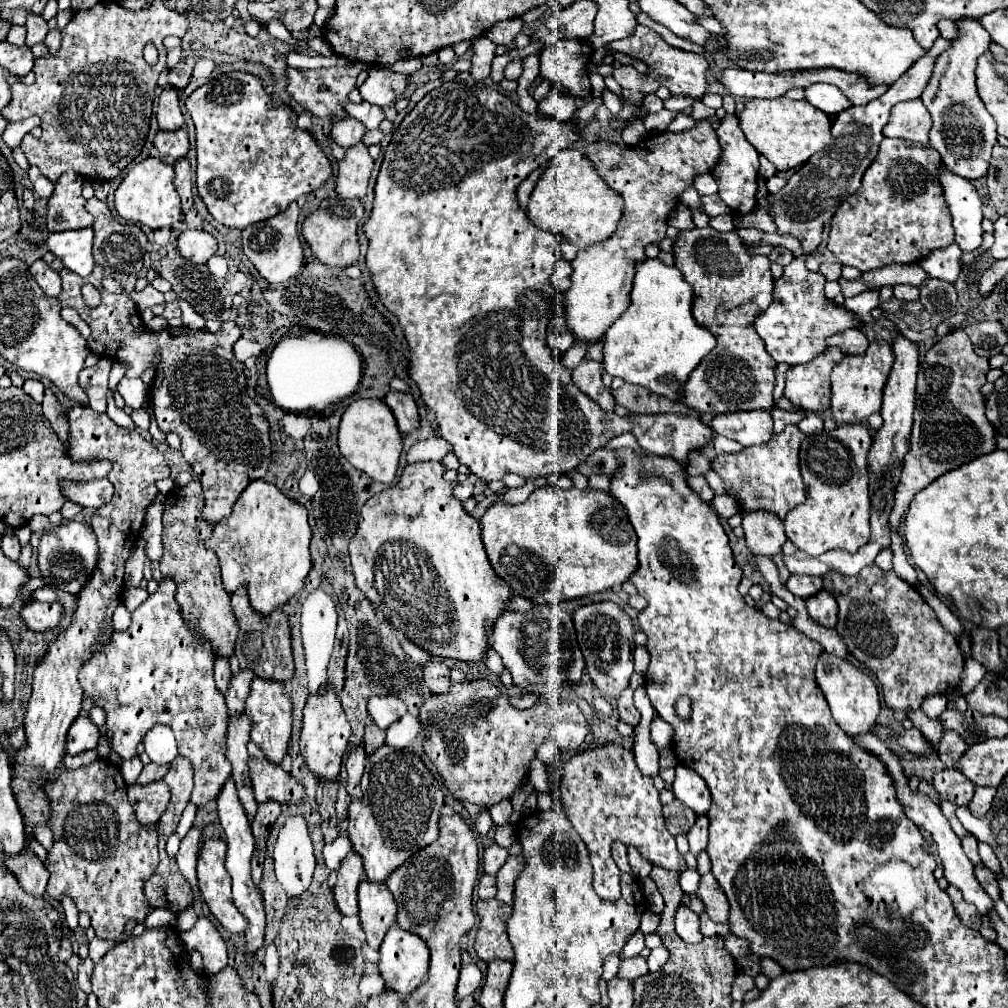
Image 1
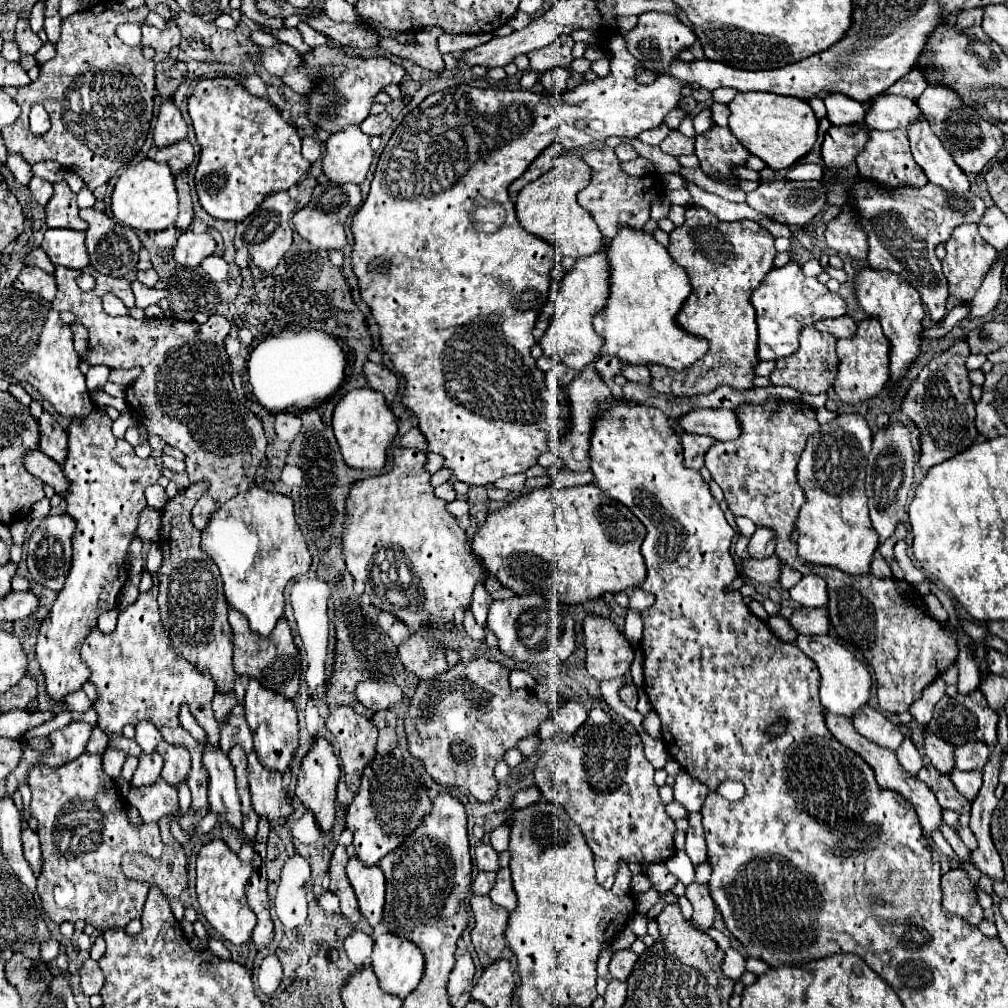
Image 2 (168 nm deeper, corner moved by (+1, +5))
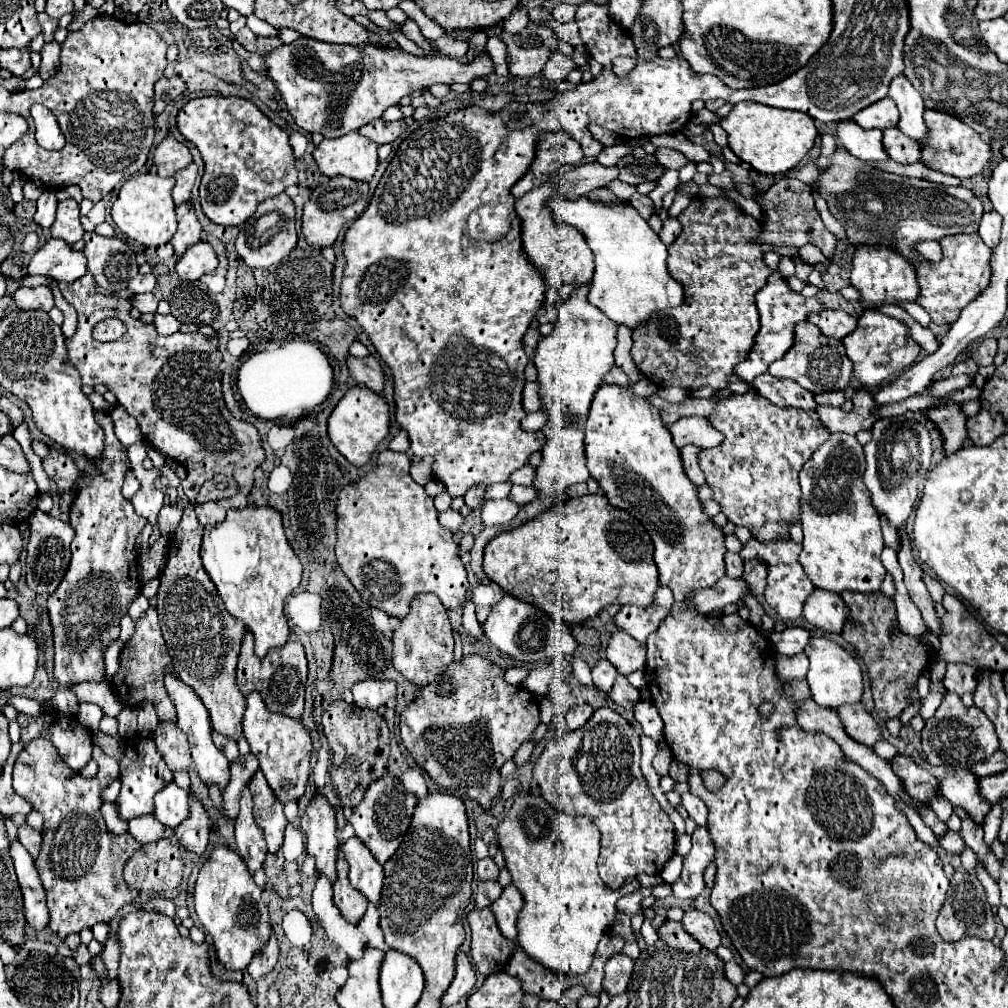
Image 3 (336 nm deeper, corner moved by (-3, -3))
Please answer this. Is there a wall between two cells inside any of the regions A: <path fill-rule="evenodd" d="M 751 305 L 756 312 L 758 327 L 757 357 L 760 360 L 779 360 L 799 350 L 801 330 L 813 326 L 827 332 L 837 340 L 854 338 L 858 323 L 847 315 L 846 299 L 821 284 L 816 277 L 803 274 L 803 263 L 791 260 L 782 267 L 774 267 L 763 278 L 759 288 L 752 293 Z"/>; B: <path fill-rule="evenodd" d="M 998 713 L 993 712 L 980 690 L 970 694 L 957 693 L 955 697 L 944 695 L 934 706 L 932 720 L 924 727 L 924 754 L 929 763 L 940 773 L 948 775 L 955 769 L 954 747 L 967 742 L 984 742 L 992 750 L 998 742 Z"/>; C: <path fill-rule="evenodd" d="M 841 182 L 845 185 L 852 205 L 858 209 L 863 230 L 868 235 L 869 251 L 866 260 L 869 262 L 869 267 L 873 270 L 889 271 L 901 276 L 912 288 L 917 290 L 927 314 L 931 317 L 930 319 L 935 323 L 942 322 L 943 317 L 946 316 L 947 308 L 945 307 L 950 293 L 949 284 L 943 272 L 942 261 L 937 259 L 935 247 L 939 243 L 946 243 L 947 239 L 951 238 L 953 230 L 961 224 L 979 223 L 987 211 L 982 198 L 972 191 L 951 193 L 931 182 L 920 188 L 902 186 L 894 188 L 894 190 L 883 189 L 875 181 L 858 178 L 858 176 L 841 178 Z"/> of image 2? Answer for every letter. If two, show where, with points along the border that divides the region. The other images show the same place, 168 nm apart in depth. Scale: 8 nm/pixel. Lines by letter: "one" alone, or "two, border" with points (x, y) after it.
A: two, border (846, 315), (821, 319), (815, 326)
B: two, border (926, 728), (940, 736), (953, 747)
C: one

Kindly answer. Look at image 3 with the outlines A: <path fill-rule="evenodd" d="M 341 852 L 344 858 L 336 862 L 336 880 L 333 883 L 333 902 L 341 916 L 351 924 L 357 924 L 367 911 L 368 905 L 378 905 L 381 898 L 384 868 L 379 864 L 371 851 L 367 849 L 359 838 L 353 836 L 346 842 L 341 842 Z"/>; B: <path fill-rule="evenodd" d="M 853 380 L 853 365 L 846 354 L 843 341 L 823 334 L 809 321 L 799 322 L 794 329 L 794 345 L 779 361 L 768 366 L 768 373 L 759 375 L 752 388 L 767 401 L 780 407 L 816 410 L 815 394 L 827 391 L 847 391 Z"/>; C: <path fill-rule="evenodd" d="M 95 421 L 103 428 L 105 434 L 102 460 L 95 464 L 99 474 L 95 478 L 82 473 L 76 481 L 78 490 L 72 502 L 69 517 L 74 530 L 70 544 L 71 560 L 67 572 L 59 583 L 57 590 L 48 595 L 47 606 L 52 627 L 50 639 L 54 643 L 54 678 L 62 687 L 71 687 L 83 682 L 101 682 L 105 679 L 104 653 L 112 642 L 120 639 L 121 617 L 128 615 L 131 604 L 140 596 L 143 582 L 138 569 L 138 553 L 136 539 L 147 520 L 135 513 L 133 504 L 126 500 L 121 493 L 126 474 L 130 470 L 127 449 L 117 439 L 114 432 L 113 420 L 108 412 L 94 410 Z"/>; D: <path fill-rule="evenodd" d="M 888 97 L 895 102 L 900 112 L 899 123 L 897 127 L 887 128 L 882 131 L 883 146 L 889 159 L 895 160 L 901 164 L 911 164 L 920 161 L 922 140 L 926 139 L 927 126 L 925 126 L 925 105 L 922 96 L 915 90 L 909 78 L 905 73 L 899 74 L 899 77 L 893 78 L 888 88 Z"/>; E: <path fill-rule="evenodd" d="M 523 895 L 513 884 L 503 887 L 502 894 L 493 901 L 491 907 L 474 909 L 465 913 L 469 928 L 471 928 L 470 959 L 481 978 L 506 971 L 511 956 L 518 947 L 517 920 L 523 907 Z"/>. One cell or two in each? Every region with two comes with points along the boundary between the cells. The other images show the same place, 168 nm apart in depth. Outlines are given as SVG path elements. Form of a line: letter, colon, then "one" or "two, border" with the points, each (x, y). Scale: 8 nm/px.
A: two, border (344, 857), (348, 866), (348, 881), (370, 904)
B: two, border (768, 373), (777, 377), (794, 379), (813, 395)
C: one
D: two, border (896, 127), (912, 137), (920, 145)
E: two, border (490, 907), (498, 930), (505, 937), (516, 942)

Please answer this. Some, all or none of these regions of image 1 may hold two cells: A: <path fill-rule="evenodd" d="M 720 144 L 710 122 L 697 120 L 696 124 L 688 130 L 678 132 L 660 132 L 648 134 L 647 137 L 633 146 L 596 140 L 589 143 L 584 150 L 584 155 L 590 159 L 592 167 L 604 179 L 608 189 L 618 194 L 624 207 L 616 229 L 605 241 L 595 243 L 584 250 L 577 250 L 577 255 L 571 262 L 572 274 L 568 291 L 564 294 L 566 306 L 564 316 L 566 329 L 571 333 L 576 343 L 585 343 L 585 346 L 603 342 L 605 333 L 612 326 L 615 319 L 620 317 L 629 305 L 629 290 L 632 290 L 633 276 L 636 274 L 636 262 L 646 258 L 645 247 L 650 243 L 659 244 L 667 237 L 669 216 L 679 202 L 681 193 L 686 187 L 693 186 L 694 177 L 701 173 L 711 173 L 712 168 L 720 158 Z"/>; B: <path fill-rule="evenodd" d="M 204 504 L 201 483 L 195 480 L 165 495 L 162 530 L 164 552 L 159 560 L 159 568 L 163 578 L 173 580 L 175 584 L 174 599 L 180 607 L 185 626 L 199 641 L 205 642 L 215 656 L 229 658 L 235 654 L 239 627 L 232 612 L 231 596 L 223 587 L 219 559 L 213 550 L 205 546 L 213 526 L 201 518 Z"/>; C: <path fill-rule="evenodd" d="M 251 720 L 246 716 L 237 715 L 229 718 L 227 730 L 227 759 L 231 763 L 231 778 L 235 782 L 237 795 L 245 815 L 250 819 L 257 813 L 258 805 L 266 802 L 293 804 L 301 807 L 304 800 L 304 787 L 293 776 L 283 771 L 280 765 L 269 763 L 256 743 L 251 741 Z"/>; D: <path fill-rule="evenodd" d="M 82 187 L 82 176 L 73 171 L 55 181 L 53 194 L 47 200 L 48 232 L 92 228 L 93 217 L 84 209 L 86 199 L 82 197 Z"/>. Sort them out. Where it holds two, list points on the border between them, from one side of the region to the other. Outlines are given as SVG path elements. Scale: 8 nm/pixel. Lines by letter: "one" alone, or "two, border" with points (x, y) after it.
A: one
B: one
C: two, border (250, 740), (246, 745), (247, 767), (252, 794), (258, 804)
D: one

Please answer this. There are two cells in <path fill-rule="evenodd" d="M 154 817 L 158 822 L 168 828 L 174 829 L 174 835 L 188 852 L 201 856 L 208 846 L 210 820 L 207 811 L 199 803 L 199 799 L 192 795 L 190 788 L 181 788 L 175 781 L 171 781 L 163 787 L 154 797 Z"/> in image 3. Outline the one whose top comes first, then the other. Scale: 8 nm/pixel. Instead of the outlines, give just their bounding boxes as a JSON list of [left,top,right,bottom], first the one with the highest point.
[[154,781,190,828],[174,795,210,856]]

